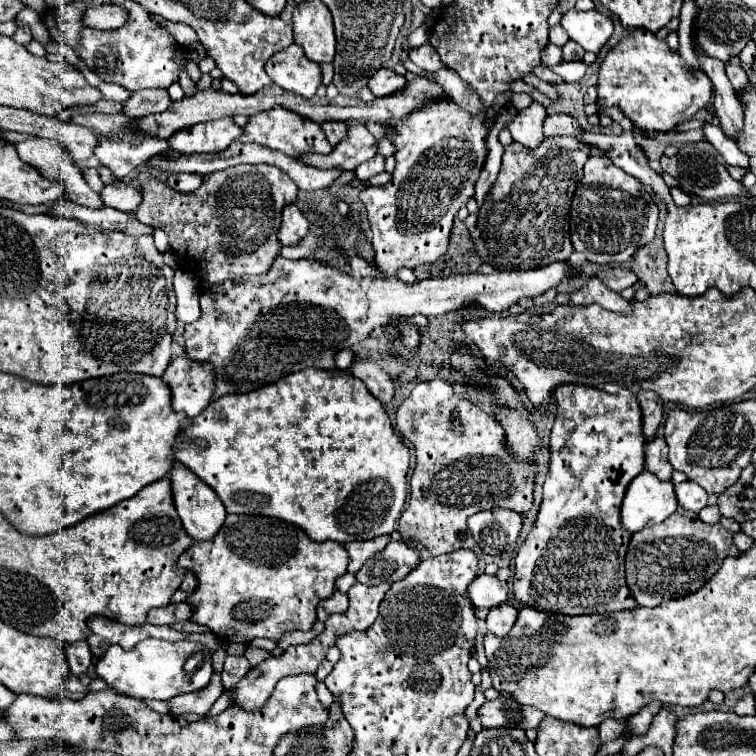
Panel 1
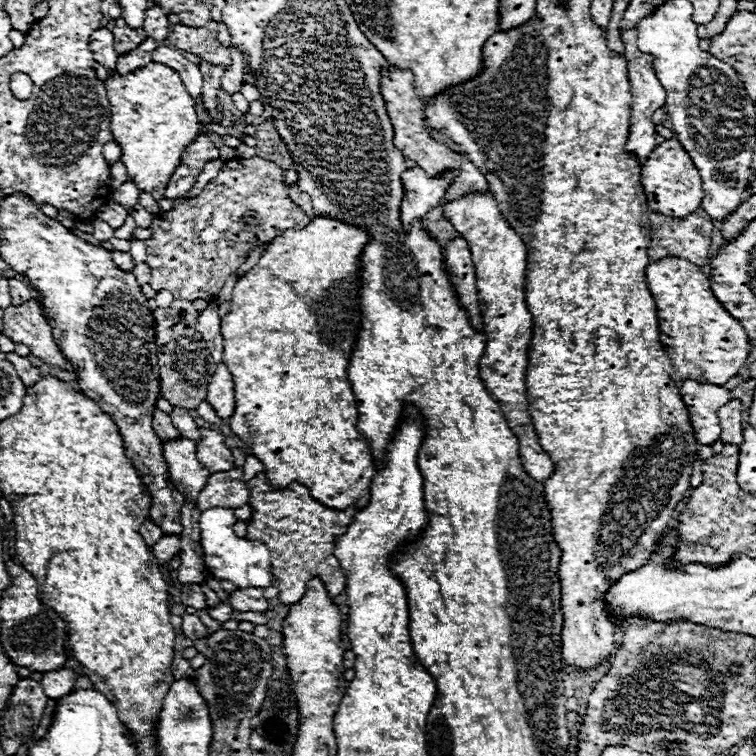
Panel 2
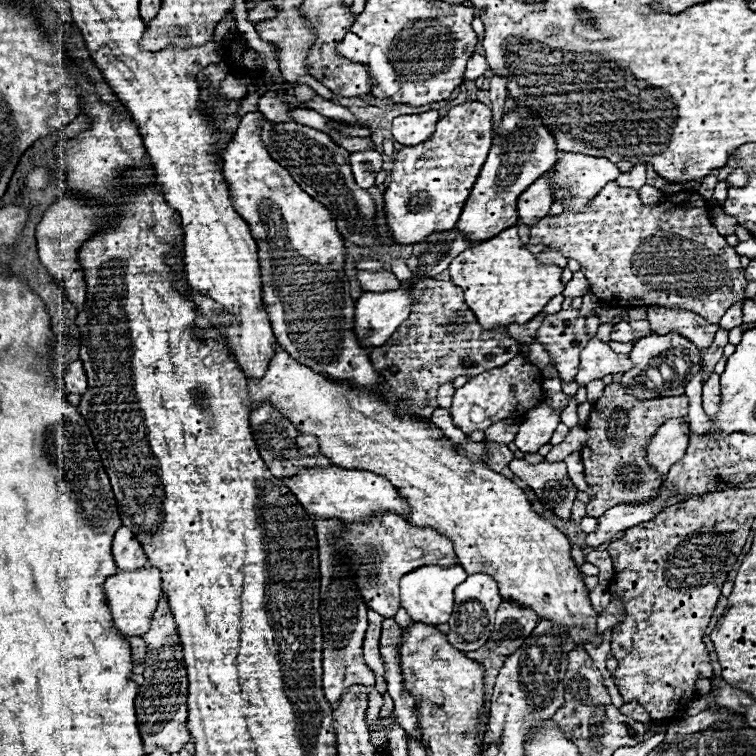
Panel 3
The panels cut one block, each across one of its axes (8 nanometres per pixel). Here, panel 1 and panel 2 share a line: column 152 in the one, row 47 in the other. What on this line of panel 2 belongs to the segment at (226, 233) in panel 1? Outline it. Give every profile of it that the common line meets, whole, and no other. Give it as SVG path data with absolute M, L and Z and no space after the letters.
M210 22L204 28L172 26L168 40L170 40L170 44L174 44L176 48L180 48L184 52L192 52L206 62L226 68L232 64L230 50L216 40L216 32L218 32L218 22Z

